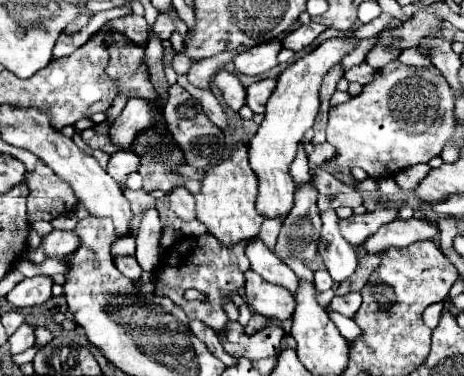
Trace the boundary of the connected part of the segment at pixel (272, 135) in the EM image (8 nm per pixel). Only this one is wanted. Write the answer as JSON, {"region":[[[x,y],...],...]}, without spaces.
{"region":[[[333,38],[321,44],[317,50],[305,54],[303,58],[295,60],[287,70],[281,72],[277,80],[277,88],[273,90],[265,120],[259,126],[259,132],[249,142],[249,164],[259,178],[259,196],[257,196],[257,210],[265,218],[287,216],[293,208],[293,178],[289,174],[289,166],[297,152],[297,142],[303,134],[313,126],[317,112],[319,112],[319,86],[323,76],[347,56],[355,44],[349,38]]]}

